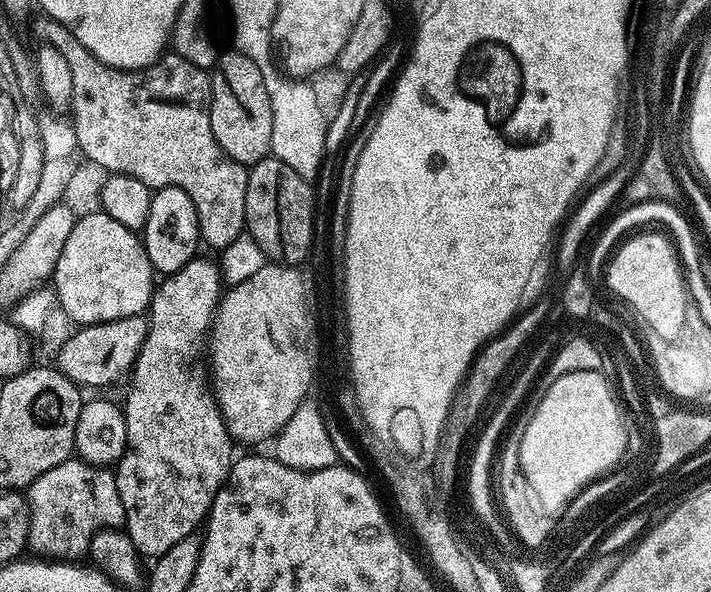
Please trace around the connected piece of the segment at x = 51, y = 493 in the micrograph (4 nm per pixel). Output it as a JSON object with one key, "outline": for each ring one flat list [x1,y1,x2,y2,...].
{"outline":[[73,458,54,466,54,470,46,470,42,478,35,480,26,489,28,513,30,514,30,528,28,534,28,548,37,557,51,558,56,562,76,562,88,551,94,534,104,528,117,530,124,528,124,507,122,498,118,494,116,474,111,467,87,464,84,460]]}

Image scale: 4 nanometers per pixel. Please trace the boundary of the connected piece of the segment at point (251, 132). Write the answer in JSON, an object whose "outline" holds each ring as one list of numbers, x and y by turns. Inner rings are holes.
{"outline":[[238,50,232,52,221,51,216,67,211,69,212,101,210,102,210,130,214,130,214,138,218,146,234,162,251,166,259,162,263,156,269,155,272,150,272,107,270,106,270,94,266,94,266,82,262,70,246,54]]}

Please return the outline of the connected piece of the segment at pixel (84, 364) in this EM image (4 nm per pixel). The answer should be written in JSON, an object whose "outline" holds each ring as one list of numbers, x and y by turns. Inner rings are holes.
{"outline":[[147,315,127,316,101,324,86,324,75,329,73,336,64,340,54,360,55,367,70,377,75,384,88,388,104,388,120,375,127,373,136,363,138,354,146,342]]}

